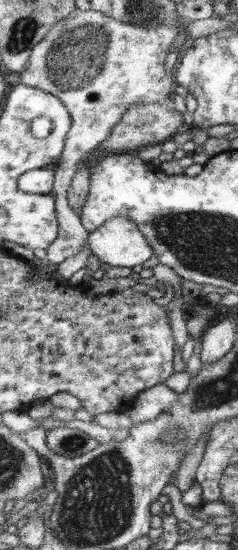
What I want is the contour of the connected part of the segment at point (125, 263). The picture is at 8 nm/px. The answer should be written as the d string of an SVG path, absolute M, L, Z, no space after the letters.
M116 216L88 234L87 242L102 263L112 267L134 267L154 255L146 235L126 216Z

